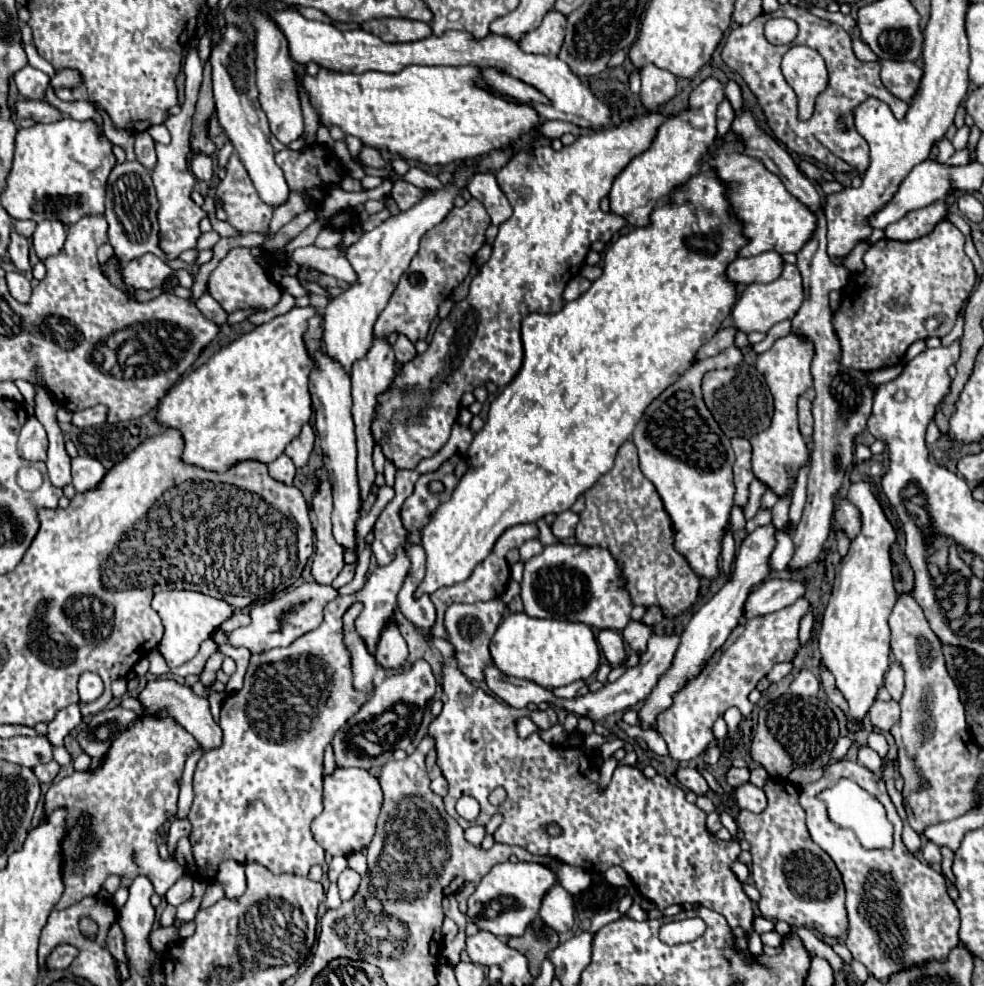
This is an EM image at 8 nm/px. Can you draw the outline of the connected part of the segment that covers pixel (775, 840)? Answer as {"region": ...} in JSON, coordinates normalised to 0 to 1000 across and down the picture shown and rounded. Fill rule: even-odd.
{"region":[[[779,791],[779,795],[777,795],[777,805],[779,805],[779,811],[782,811],[782,817],[777,819],[777,824],[773,824],[773,826],[765,826],[765,824],[761,824],[761,822],[753,822],[751,824],[751,828],[749,828],[749,838],[753,840],[753,844],[755,844],[755,848],[757,848],[757,852],[761,854],[761,858],[763,858],[763,868],[765,868],[765,876],[763,876],[763,890],[765,890],[765,895],[767,895],[767,899],[769,899],[769,903],[773,905],[773,913],[771,913],[771,923],[773,923],[773,927],[775,927],[775,931],[782,931],[782,933],[798,933],[802,939],[818,939],[820,943],[830,943],[832,947],[836,947],[836,949],[840,949],[840,951],[855,951],[859,945],[861,945],[861,923],[859,923],[859,899],[857,899],[857,892],[855,892],[855,886],[853,886],[853,882],[851,882],[851,878],[849,878],[849,874],[842,870],[842,866],[838,864],[838,862],[834,862],[826,852],[824,852],[824,848],[822,848],[822,842],[820,842],[820,838],[818,838],[818,822],[812,817],[812,801],[810,801],[810,797],[806,797],[806,795],[802,795],[802,793],[792,793],[792,791]]]}

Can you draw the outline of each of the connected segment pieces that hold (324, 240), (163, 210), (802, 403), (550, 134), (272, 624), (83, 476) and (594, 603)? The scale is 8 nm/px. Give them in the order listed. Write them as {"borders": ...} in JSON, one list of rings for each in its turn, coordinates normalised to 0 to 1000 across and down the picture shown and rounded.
{"borders":[[[[330,231],[330,233],[324,235],[324,239],[320,243],[320,249],[324,249],[324,252],[338,252],[338,249],[342,249],[347,245],[347,237],[349,237],[347,233]]],[[[202,47],[194,49],[192,55],[188,57],[188,67],[186,73],[190,77],[188,83],[188,103],[184,108],[184,114],[180,118],[172,118],[170,130],[174,134],[174,146],[166,148],[166,146],[158,146],[160,148],[160,166],[153,172],[155,178],[155,187],[160,193],[160,203],[162,203],[162,215],[160,215],[160,223],[162,223],[162,252],[166,254],[170,264],[178,264],[182,262],[184,256],[198,252],[204,233],[202,233],[202,225],[206,221],[210,221],[210,215],[200,209],[194,201],[194,195],[198,191],[198,178],[190,168],[190,156],[192,156],[192,142],[194,142],[194,122],[198,116],[198,103],[200,103],[200,95],[202,95],[202,87],[206,81],[206,63],[202,59]]],[[[812,404],[812,436],[818,444],[826,440],[826,422],[824,422],[824,408],[820,404]]],[[[556,122],[556,124],[550,128],[548,138],[556,138],[556,140],[570,140],[570,138],[572,138],[572,136],[576,136],[576,134],[580,134],[580,136],[584,136],[584,138],[590,138],[590,136],[601,134],[601,132],[590,132],[590,130],[586,130],[586,128],[578,126],[578,124],[558,124],[558,122]]],[[[314,590],[314,592],[306,592],[304,596],[290,600],[273,611],[267,613],[259,613],[253,619],[255,625],[255,633],[249,637],[241,637],[233,643],[233,653],[239,657],[251,657],[255,663],[263,663],[263,661],[271,661],[284,655],[296,655],[302,647],[306,647],[308,643],[320,639],[326,631],[328,631],[328,617],[332,615],[334,609],[342,606],[342,600],[336,594],[326,594],[322,590]]],[[[78,462],[72,467],[72,473],[74,473],[74,493],[78,499],[97,497],[105,483],[109,481],[109,477],[97,465]]],[[[590,552],[554,554],[552,562],[536,568],[529,588],[529,606],[534,623],[542,627],[592,631],[597,635],[629,641],[639,633],[643,619],[625,566],[613,556],[597,556]]]]}

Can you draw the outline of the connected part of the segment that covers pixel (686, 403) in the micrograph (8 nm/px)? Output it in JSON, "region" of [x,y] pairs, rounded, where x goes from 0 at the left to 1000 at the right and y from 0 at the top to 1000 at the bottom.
{"region":[[[743,351],[731,361],[700,373],[686,389],[672,398],[655,416],[643,436],[643,450],[649,458],[649,473],[660,485],[682,527],[684,552],[710,586],[727,588],[731,582],[733,550],[741,533],[747,491],[743,471],[747,469],[741,444],[733,438],[712,404],[712,383],[727,373],[741,373],[753,367],[753,357]]]}

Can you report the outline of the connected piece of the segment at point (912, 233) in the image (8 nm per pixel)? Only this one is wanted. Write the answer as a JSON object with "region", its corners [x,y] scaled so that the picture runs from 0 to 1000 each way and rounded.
{"region":[[[958,201],[936,213],[926,213],[914,225],[903,227],[899,231],[899,239],[903,243],[918,243],[918,245],[938,241],[960,221],[962,211],[964,211],[964,205],[962,205],[962,201]]]}

